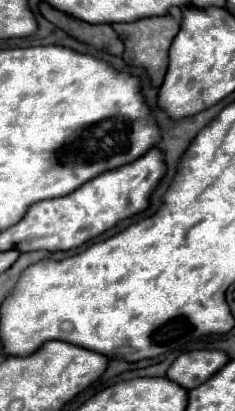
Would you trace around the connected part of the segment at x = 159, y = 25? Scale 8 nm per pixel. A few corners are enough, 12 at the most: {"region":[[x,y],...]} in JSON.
{"region":[[173,16],[113,24],[123,58],[145,66],[153,84],[167,74],[179,30]]}

